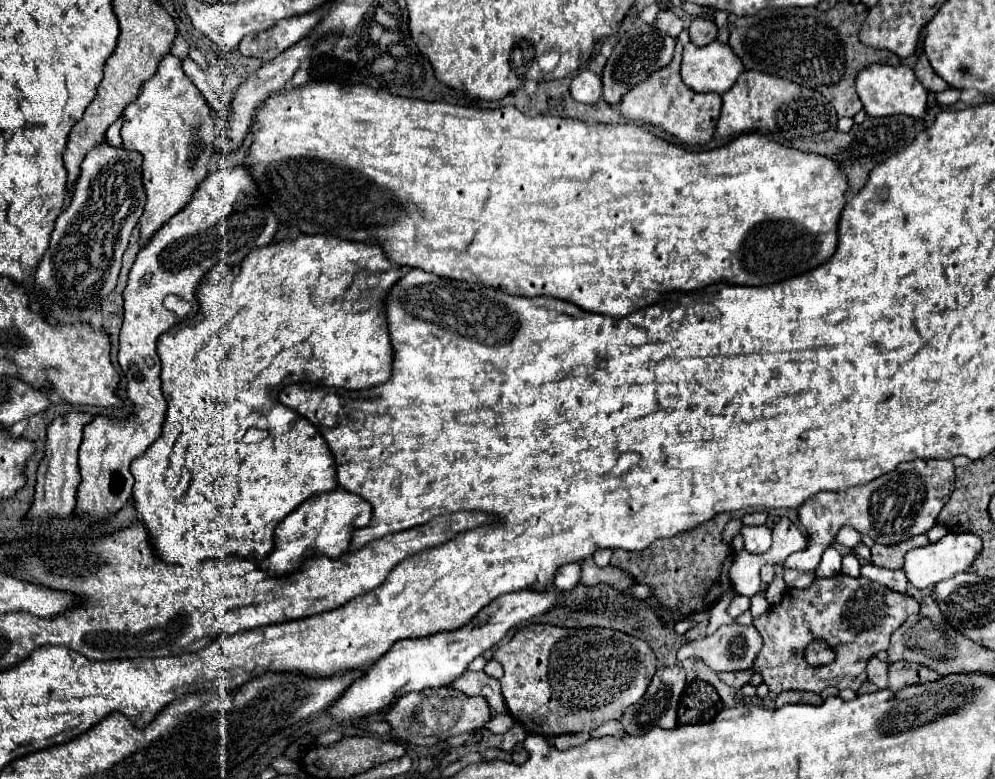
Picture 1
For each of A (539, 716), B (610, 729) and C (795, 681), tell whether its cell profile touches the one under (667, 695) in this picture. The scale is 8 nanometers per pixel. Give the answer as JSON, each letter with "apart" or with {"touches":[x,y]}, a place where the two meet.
{"A":{"touches":[642,694]},"B":{"touches":[621,726]},"C":"apart"}

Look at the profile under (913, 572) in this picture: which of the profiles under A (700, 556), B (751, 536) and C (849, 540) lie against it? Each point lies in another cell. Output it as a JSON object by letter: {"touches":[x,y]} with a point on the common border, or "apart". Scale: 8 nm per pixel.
{"A":"apart","B":"apart","C":"apart"}

